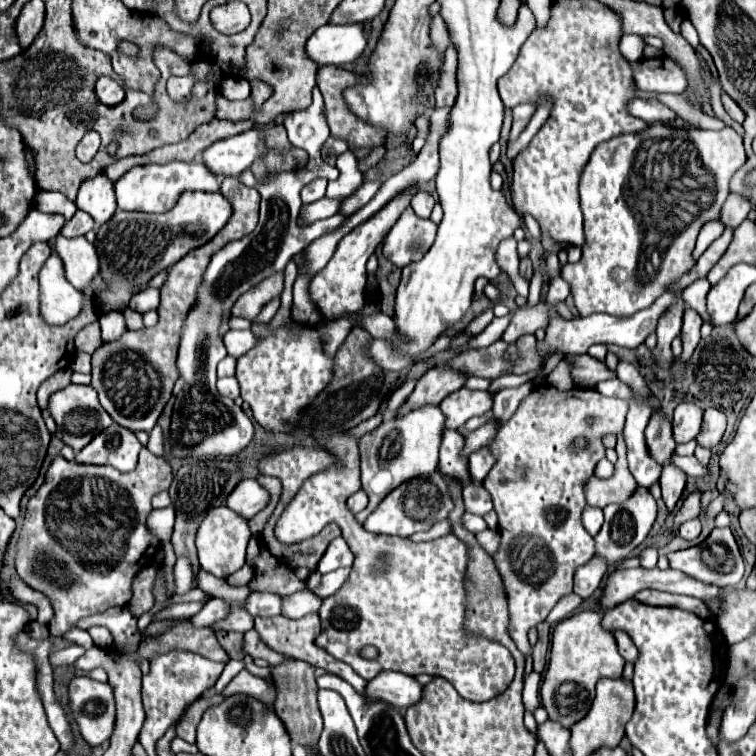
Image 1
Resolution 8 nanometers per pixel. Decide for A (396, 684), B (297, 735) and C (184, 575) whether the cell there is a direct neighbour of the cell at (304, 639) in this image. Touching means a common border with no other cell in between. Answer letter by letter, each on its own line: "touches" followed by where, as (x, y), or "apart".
A: touches (365, 690)
B: touches (302, 660)
C: apart

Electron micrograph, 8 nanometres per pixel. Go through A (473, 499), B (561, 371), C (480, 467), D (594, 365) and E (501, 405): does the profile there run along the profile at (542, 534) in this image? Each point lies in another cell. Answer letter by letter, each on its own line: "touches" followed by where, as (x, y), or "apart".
A: touches (489, 494)
B: touches (558, 388)
C: touches (492, 466)
D: touches (584, 387)
E: touches (518, 406)

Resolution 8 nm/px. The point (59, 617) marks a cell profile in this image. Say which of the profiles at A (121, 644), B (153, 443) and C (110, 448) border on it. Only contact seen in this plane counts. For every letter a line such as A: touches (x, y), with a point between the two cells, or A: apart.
A: touches (100, 612)
B: touches (153, 452)
C: touches (111, 465)

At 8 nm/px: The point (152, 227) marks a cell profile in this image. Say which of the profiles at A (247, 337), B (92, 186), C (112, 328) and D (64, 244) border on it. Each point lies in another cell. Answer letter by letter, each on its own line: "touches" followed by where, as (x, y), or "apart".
A: apart
B: touches (107, 221)
C: touches (110, 310)
D: touches (98, 256)

